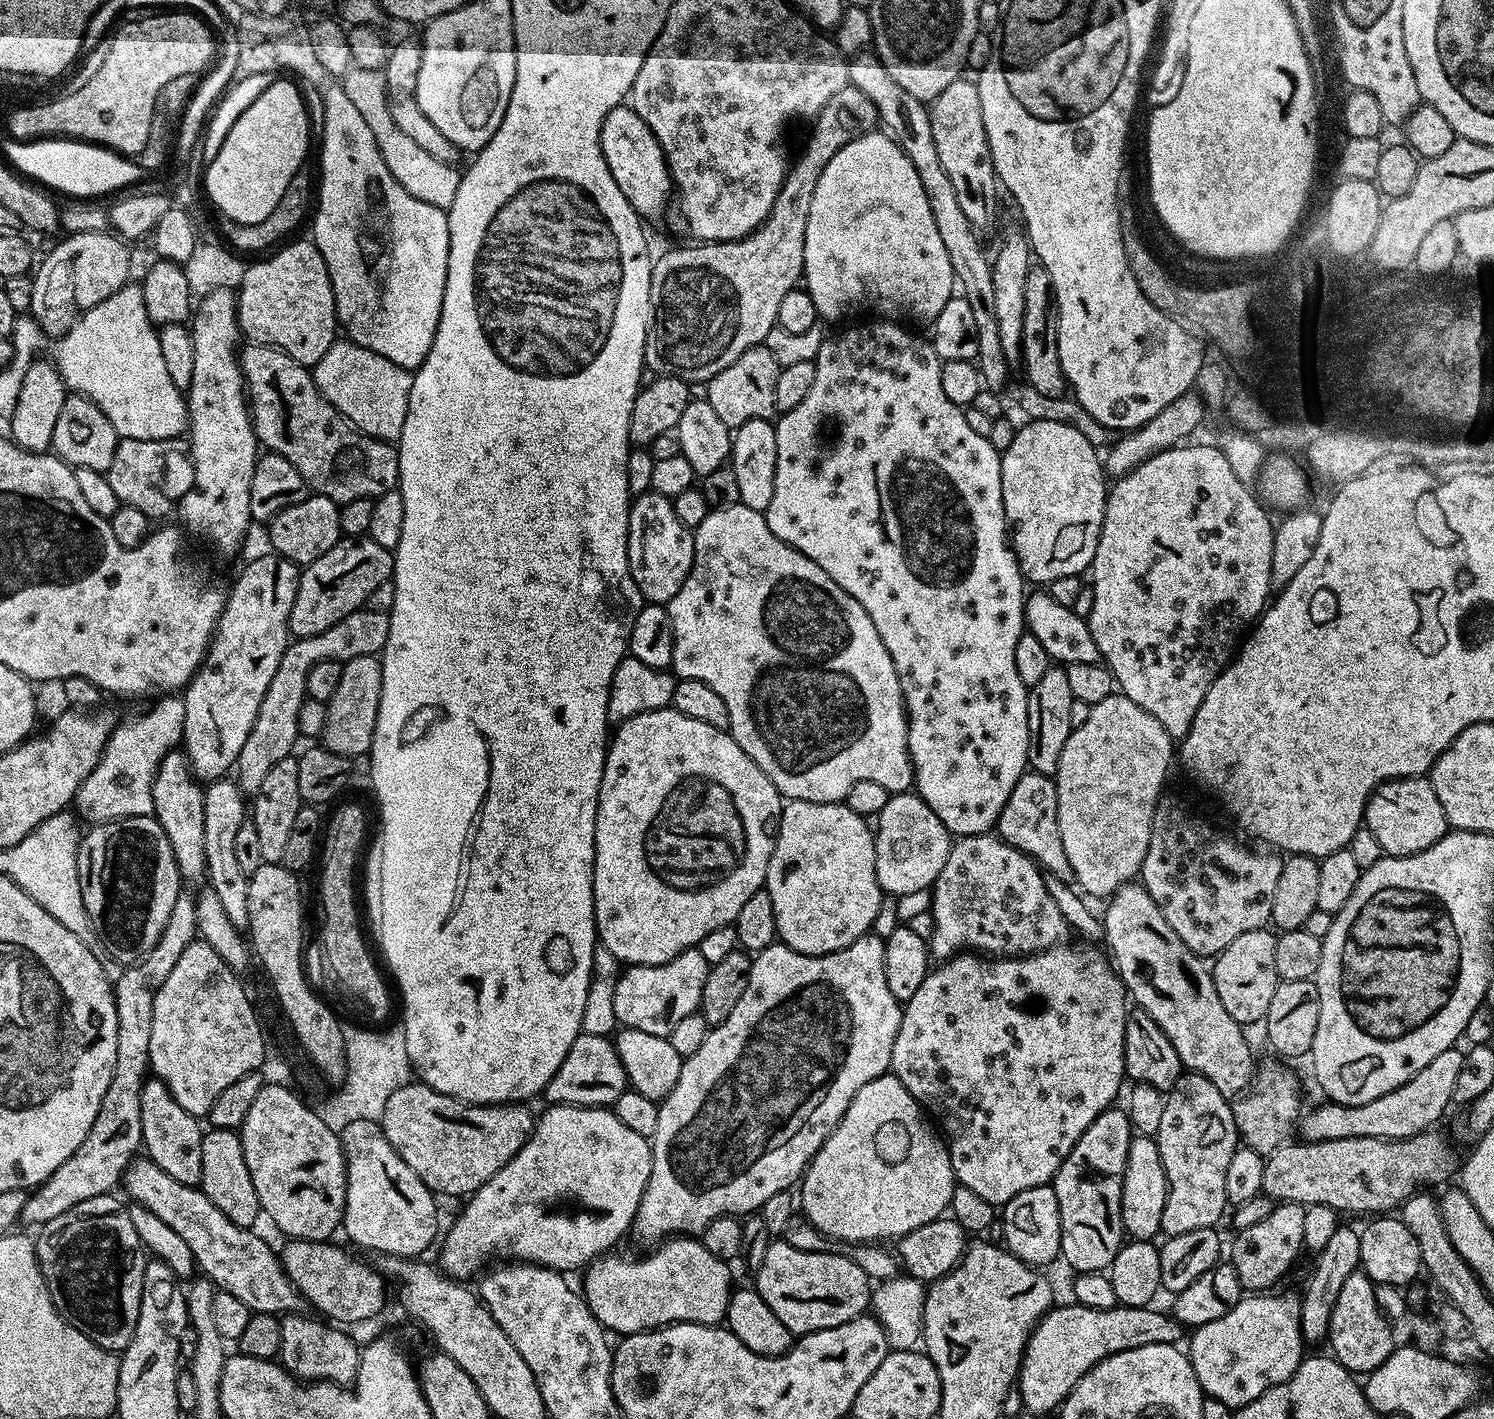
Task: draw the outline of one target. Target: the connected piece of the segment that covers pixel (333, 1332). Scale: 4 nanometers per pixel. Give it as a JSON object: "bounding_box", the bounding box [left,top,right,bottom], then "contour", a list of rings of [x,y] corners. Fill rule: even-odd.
{"bounding_box":[279,1314,361,1386],"contour":[[[288,1314],[281,1319],[282,1346],[279,1363],[304,1382],[327,1382],[348,1386],[355,1381],[360,1365],[361,1345],[347,1336],[345,1329],[323,1319],[311,1320],[308,1314]]]}

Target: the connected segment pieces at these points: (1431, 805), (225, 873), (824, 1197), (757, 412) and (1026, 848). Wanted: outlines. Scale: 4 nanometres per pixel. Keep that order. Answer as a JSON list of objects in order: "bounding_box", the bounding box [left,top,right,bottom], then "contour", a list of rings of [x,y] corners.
[{"bounding_box":[1363,776,1448,856],"contour":[[[1405,776],[1402,780],[1387,780],[1379,784],[1368,799],[1363,827],[1378,838],[1382,850],[1389,856],[1413,856],[1441,840],[1448,833],[1448,819],[1434,794],[1431,779],[1423,776]]]},{"bounding_box":[202,778,250,930],"contour":[[[221,778],[213,780],[204,788],[202,802],[202,826],[204,827],[204,863],[206,880],[210,890],[218,894],[222,901],[222,910],[226,910],[226,918],[234,922],[241,930],[248,927],[248,876],[238,870],[238,862],[234,851],[234,834],[249,819],[250,804],[244,801],[245,789],[235,779]]]},{"bounding_box":[798,1074,958,1246],"contour":[[[885,1074],[874,1078],[874,1082],[866,1082],[866,1086],[862,1086],[862,1090],[858,1090],[858,1094],[854,1094],[854,1102],[850,1102],[846,1114],[842,1114],[838,1126],[828,1135],[826,1142],[818,1150],[816,1157],[809,1162],[808,1168],[799,1181],[798,1204],[799,1207],[800,1204],[804,1207],[805,1218],[822,1235],[829,1236],[832,1240],[845,1240],[844,1244],[848,1246],[869,1242],[888,1242],[886,1240],[895,1242],[901,1236],[910,1234],[910,1230],[918,1230],[918,1226],[926,1226],[926,1222],[941,1219],[949,1211],[952,1203],[952,1192],[957,1188],[958,1181],[952,1169],[952,1159],[948,1153],[947,1143],[938,1135],[937,1129],[933,1127],[930,1120],[930,1125],[928,1125],[927,1119],[929,1120],[929,1117],[926,1115],[925,1109],[920,1107],[918,1101],[910,1094],[910,1090],[906,1090],[906,1086],[902,1086],[902,1082],[896,1076]]]},{"bounding_box":[706,346,781,430],"contour":[[[757,346],[746,350],[746,354],[730,362],[726,370],[714,374],[714,378],[707,381],[706,399],[710,402],[710,406],[714,406],[718,418],[722,418],[722,422],[726,422],[730,430],[742,426],[742,422],[772,420],[777,415],[774,389],[778,383],[781,367],[781,361],[776,361],[775,354],[768,349],[768,346]]]},{"bounding_box":[998,770,1073,884],"contour":[[[1026,770],[1022,778],[1014,782],[1014,790],[1010,790],[1006,806],[1002,806],[998,835],[1007,844],[1013,844],[1019,852],[1026,853],[1031,860],[1036,861],[1044,872],[1054,874],[1054,878],[1062,878],[1064,884],[1073,883],[1070,858],[1066,858],[1062,830],[1058,830],[1058,790],[1052,776]]]}]

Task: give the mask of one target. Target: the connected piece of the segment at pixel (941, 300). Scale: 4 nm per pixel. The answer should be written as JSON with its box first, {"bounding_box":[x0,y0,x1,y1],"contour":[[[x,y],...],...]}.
{"bounding_box":[802,130,953,326],"contour":[[[873,130],[854,138],[854,142],[842,146],[842,150],[826,162],[826,170],[822,170],[818,186],[814,186],[814,198],[810,198],[802,280],[810,298],[814,298],[821,321],[844,320],[859,312],[872,312],[868,314],[876,318],[897,322],[917,320],[928,326],[953,296],[950,254],[946,254],[938,226],[934,226],[934,214],[926,190],[922,190],[922,178],[918,178],[914,162],[910,162],[895,140],[883,131]]]}

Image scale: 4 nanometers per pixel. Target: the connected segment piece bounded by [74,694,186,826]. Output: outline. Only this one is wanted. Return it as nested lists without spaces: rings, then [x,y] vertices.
[[[168,694],[153,706],[149,712],[136,716],[133,720],[124,720],[112,732],[108,745],[103,745],[98,766],[82,782],[76,791],[74,808],[81,817],[85,816],[89,825],[106,824],[113,820],[127,820],[129,816],[152,816],[152,783],[156,777],[158,766],[167,752],[173,751],[183,741],[184,719],[186,710],[184,701],[179,695]]]

